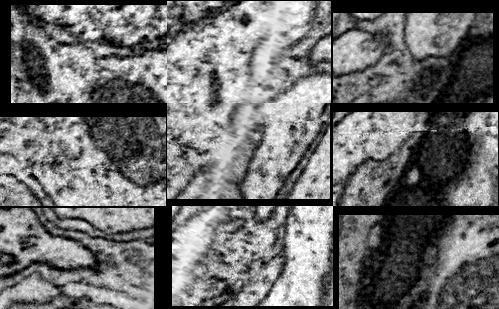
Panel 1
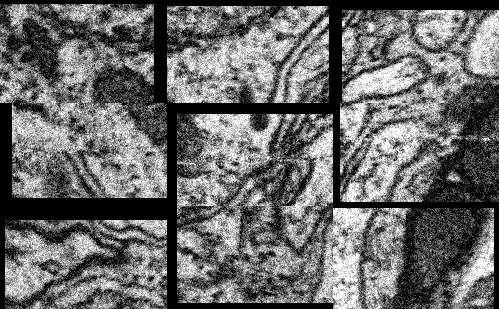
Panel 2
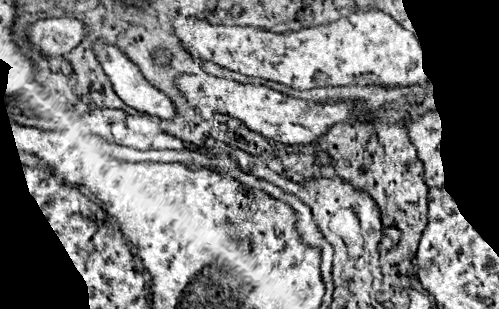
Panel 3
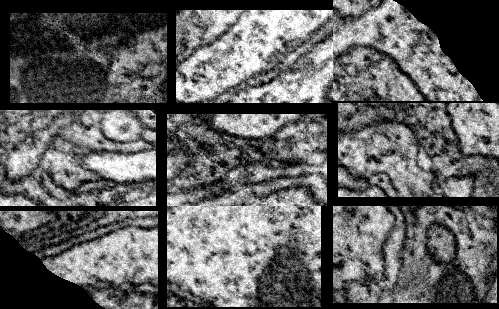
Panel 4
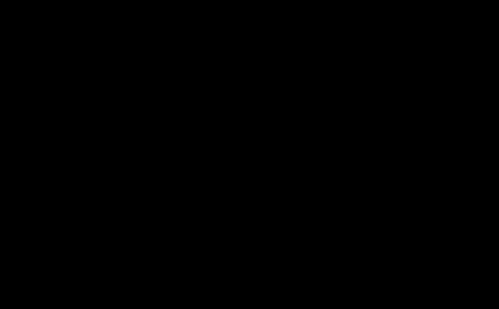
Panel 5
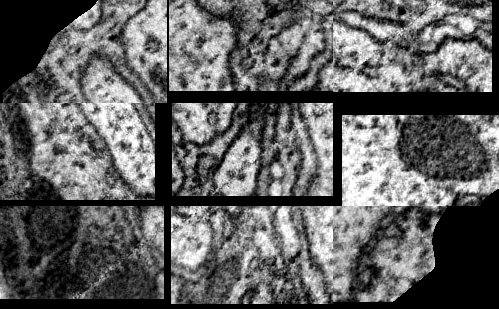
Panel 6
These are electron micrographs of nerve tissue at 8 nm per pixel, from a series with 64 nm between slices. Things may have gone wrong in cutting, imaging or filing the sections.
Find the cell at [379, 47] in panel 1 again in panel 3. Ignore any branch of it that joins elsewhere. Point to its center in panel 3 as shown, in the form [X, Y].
[126, 78]

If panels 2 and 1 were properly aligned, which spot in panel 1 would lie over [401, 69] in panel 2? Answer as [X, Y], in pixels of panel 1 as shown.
[351, 47]

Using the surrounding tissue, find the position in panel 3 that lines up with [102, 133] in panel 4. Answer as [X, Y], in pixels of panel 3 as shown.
[144, 53]

